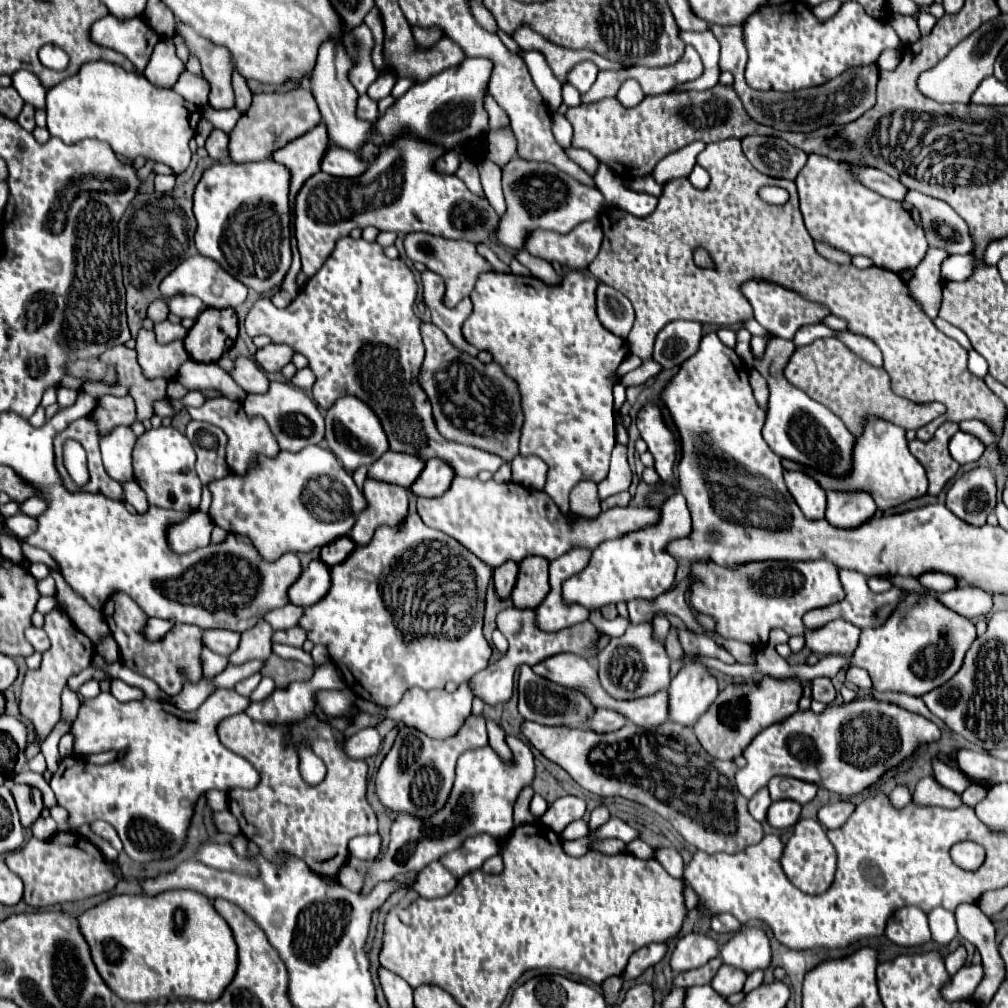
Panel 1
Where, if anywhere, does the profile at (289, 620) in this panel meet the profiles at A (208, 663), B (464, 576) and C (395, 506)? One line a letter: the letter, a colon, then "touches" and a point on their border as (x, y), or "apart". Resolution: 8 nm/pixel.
A: apart
B: touches (300, 616)
C: apart

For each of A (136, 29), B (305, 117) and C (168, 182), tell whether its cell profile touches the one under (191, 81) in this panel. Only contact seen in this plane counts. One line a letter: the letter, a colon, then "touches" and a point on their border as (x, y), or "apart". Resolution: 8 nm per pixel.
A: apart
B: apart
C: apart

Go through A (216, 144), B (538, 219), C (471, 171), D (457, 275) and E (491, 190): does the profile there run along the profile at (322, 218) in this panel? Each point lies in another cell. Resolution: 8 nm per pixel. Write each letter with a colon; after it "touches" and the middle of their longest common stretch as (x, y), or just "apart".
A: apart
B: touches (497, 228)
C: touches (469, 188)
D: touches (441, 236)
E: touches (493, 208)

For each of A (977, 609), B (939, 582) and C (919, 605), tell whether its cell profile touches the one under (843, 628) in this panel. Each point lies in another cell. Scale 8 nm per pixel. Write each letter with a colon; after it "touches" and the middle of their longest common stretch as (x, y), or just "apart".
A: apart
B: apart
C: touches (856, 645)

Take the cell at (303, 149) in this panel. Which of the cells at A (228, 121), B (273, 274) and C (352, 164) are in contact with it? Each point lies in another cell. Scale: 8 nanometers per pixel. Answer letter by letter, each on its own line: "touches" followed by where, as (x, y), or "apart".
A: apart
B: touches (288, 172)
C: touches (323, 157)

